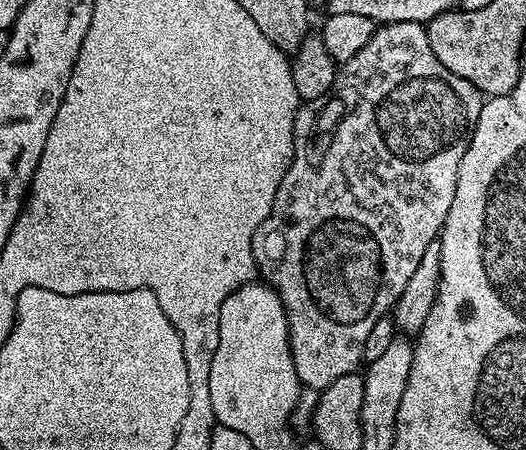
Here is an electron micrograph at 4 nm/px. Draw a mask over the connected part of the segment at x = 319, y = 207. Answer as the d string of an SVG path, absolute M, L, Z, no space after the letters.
M397 22L376 27L369 43L359 53L353 54L353 58L342 61L331 89L321 94L321 98L300 103L293 126L295 153L285 178L281 178L281 186L277 186L273 210L265 218L265 222L257 226L257 234L253 234L253 258L258 275L279 295L285 306L293 366L302 387L322 390L337 382L337 378L345 378L345 374L356 371L364 363L362 351L370 330L379 319L386 317L394 309L401 298L401 290L405 290L409 278L421 263L429 242L438 240L439 233L443 231L449 206L453 206L453 194L457 194L457 174L461 170L461 158L465 158L465 150L469 150L484 103L485 97L479 89L465 78L445 70L445 66L437 62L437 54L433 54L429 46L426 27L417 22Z

